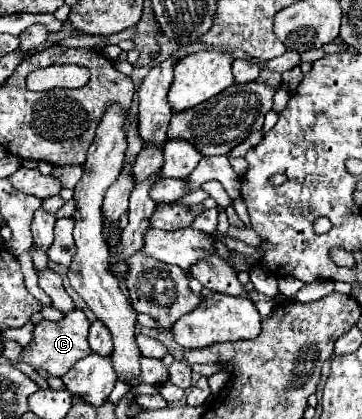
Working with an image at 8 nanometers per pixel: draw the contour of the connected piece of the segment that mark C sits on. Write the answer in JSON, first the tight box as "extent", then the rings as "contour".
{"extent":[23,309,91,377],"contour":[[[73,309],[71,313],[67,313],[61,321],[53,323],[53,321],[47,321],[43,319],[37,327],[35,327],[35,333],[33,333],[33,343],[29,345],[29,349],[23,351],[23,361],[29,363],[31,367],[41,367],[45,369],[47,373],[55,375],[55,377],[61,377],[65,375],[79,359],[87,357],[91,351],[89,351],[89,345],[87,345],[87,335],[89,335],[89,319],[85,317],[83,311],[79,309]]]}

